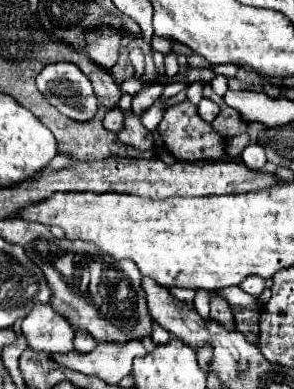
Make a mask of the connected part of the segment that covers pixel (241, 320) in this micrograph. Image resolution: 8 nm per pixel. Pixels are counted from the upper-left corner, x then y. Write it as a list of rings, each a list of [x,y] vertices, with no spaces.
[[[233,307],[233,315],[235,315],[235,323],[237,329],[243,331],[245,335],[249,335],[251,343],[257,343],[259,339],[259,309],[247,309],[247,307]]]

